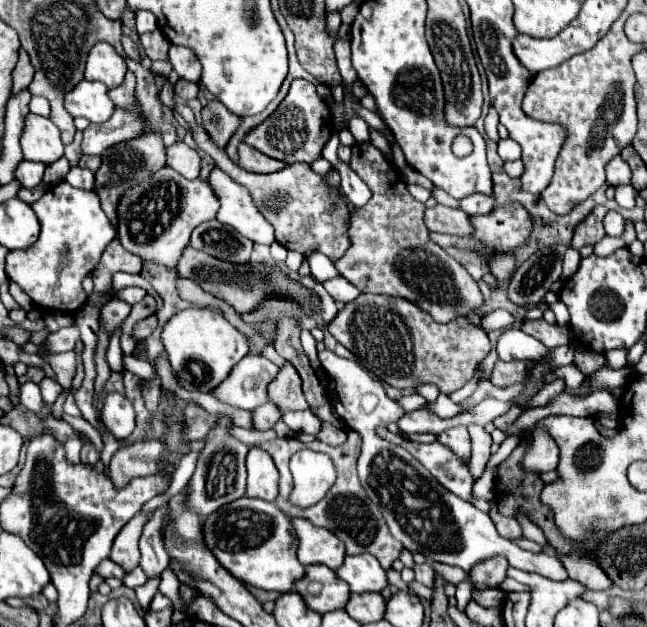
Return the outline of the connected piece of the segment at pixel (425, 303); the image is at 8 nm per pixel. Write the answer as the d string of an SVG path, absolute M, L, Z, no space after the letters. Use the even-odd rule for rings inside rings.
M354 144L352 146L350 168L370 186L372 198L364 208L354 210L350 214L352 246L346 250L346 254L338 262L334 262L338 274L344 276L346 280L350 280L354 286L358 286L362 292L388 294L388 296L400 296L400 298L412 300L422 310L432 314L432 318L436 322L450 322L458 316L468 314L468 310L478 310L482 304L482 294L478 290L478 284L450 254L446 254L438 244L434 244L430 240L428 228L424 226L426 208L424 208L424 204L420 204L418 200L414 200L408 194L402 174L372 144Z

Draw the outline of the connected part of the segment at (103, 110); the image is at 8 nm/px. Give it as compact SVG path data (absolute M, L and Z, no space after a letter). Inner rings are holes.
M82 80L72 92L66 94L66 110L74 118L84 116L90 122L102 124L110 120L116 106L108 98L108 88L104 84Z

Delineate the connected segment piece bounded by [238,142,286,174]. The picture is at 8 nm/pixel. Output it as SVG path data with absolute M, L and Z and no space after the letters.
M246 142L238 146L238 164L248 170L248 172L258 172L258 174L270 174L282 170L286 164L280 160L274 160L270 156L264 156L256 148L250 148Z

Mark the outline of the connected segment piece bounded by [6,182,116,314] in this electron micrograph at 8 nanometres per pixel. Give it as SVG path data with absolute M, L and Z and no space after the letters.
M66 182L48 188L48 192L32 204L32 210L42 226L40 236L34 246L8 252L6 274L30 298L42 296L40 302L34 302L38 308L74 314L86 304L82 280L96 268L110 240L116 238L116 228L100 208L100 200L94 190L80 190Z

